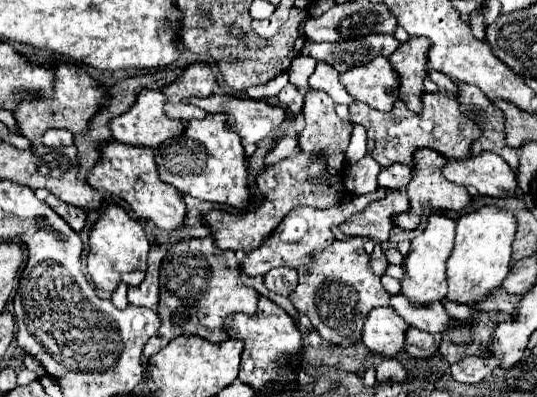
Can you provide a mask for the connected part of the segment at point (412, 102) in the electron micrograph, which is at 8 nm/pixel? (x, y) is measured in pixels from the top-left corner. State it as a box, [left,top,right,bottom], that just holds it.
[390,37,430,111]

